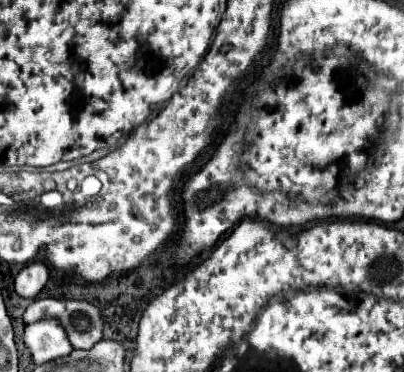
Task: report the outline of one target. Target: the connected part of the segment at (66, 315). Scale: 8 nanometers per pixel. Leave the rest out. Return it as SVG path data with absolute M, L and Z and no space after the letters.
M38 298L24 312L24 322L36 322L40 318L54 316L66 328L66 334L74 348L90 350L102 340L104 318L96 304L88 300L62 300L62 298Z

